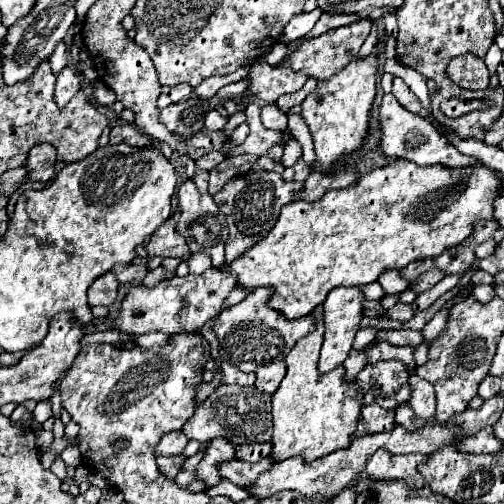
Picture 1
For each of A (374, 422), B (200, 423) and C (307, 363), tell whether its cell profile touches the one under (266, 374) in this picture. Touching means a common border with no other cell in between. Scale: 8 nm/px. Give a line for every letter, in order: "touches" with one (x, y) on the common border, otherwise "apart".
A: apart
B: touches (261, 390)
C: touches (283, 378)

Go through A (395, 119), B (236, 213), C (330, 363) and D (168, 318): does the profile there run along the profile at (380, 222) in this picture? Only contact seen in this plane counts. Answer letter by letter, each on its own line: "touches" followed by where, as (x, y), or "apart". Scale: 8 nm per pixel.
A: touches (435, 164)
B: touches (281, 210)
C: touches (338, 287)
D: touches (232, 272)

